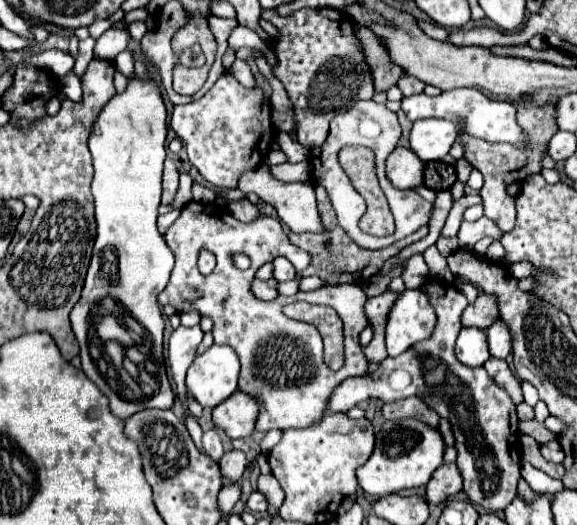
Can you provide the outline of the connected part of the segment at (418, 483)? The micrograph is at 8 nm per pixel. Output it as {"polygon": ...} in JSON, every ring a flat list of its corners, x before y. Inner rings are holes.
{"polygon":[[411,417,385,421,377,433,373,455,363,467,357,469,357,481,363,491,373,497,385,497,391,495,391,491,423,487,431,479,433,471,443,463,443,449,445,443,441,433,423,421]]}

